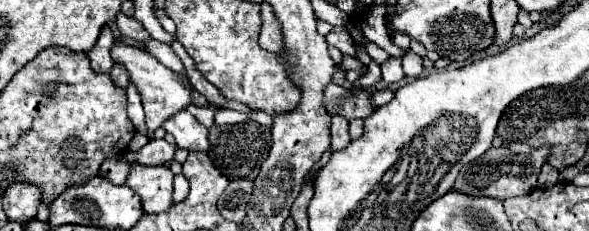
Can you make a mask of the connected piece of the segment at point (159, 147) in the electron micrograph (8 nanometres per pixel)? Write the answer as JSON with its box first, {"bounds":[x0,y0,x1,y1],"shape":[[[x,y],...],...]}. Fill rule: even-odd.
{"bounds":[126,138,178,166],"shape":[[[152,138],[138,154],[126,154],[126,158],[128,158],[128,162],[140,162],[144,166],[160,166],[160,164],[170,162],[174,158],[176,150],[178,150],[176,144]]]}

